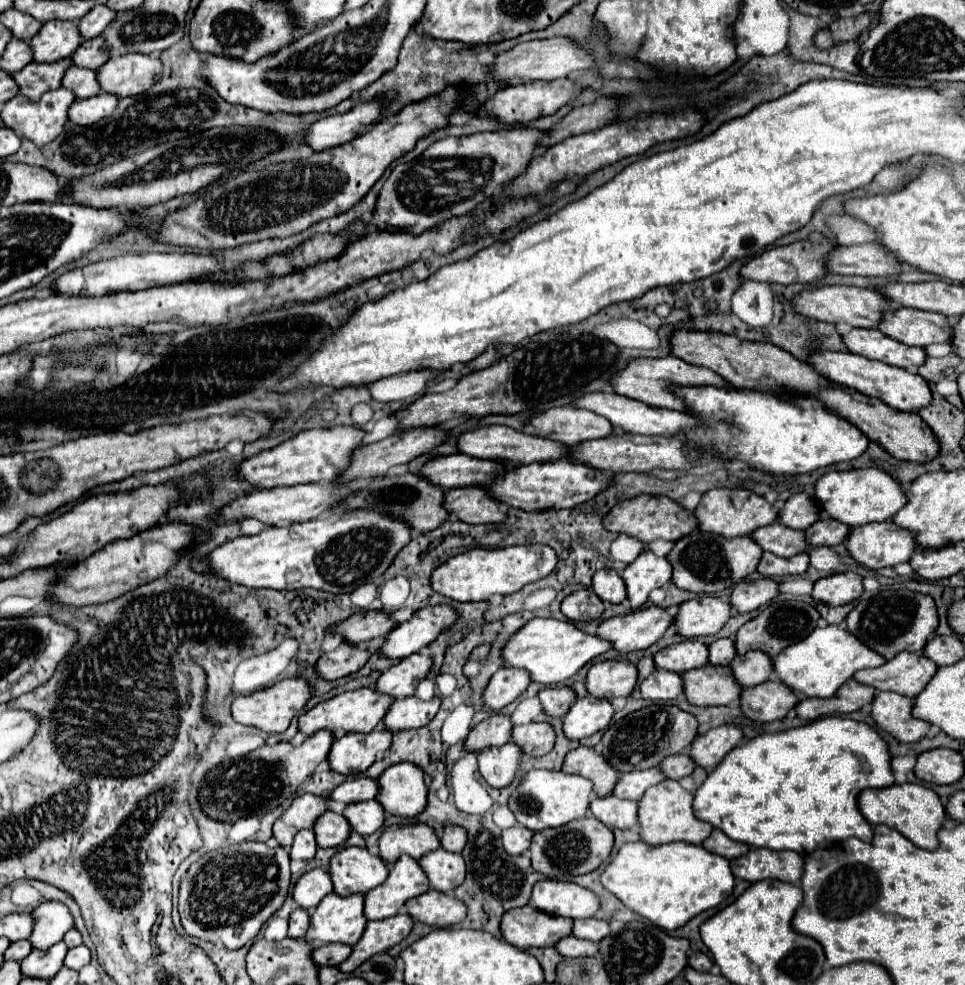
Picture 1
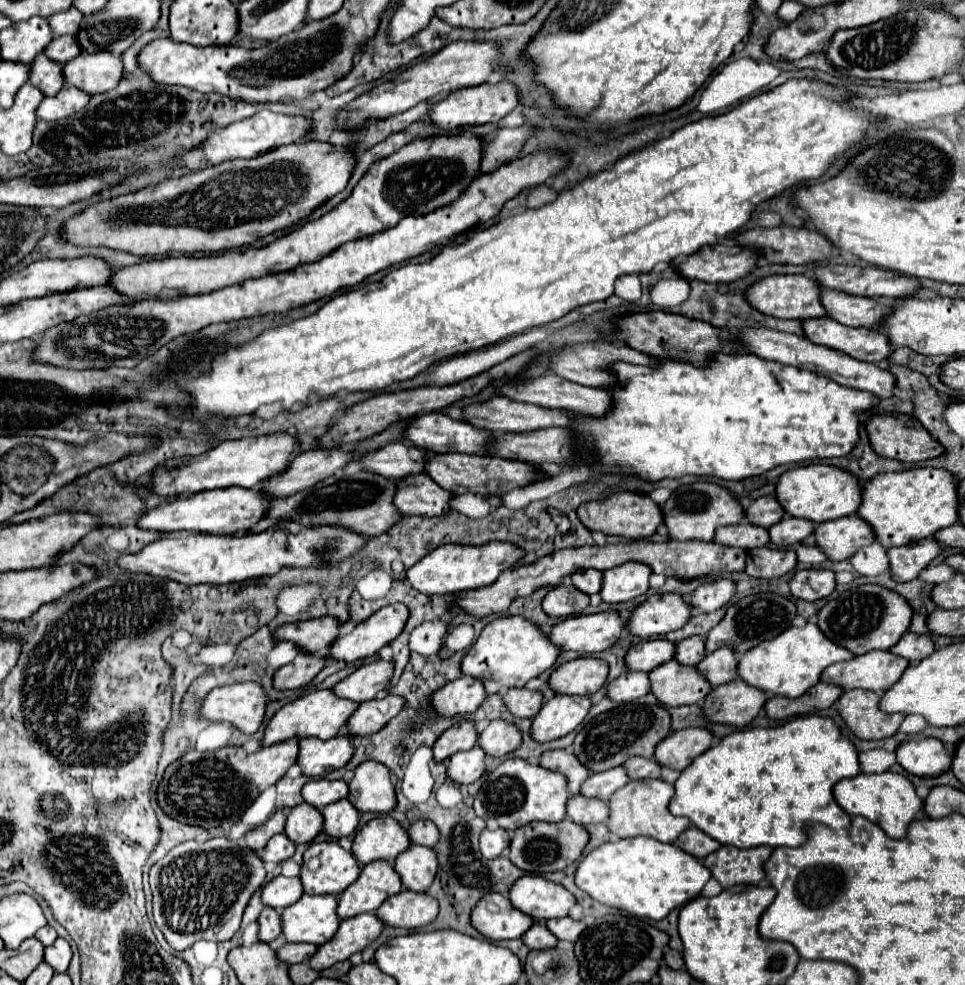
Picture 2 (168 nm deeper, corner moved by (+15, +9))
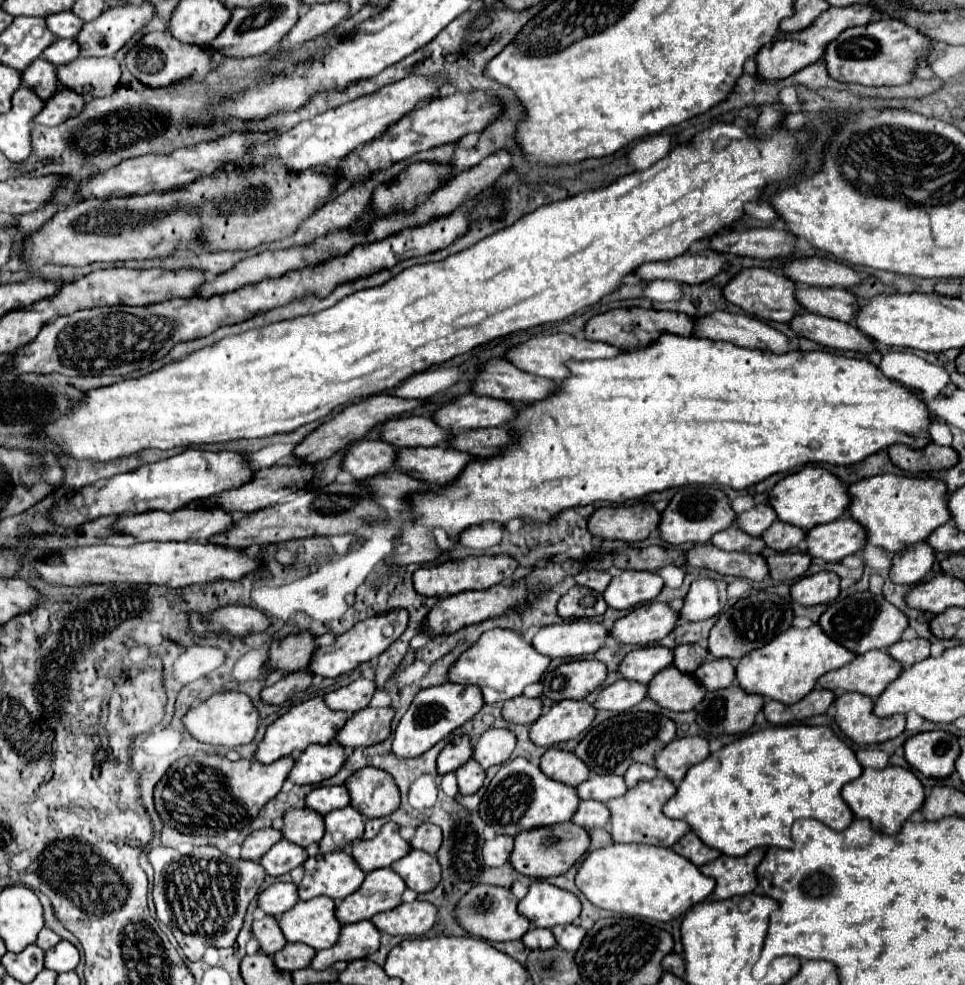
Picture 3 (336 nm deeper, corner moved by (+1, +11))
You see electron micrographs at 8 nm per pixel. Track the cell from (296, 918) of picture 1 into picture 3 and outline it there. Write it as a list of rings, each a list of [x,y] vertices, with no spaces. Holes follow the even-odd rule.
[[[275,917],[255,919],[253,927],[251,927],[251,935],[259,941],[259,949],[265,955],[275,955],[287,943],[287,941],[283,941],[283,933],[279,931]]]

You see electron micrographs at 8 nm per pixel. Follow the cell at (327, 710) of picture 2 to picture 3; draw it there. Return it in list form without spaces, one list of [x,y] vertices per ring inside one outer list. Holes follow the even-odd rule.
[[[313,697],[309,701],[293,705],[283,717],[279,717],[275,723],[271,723],[267,727],[267,733],[265,733],[263,741],[257,745],[255,759],[259,763],[263,763],[263,765],[269,765],[269,763],[273,763],[273,761],[277,761],[281,757],[299,755],[301,751],[305,751],[313,743],[327,745],[329,741],[335,739],[337,731],[343,727],[345,721],[347,721],[347,713],[343,713],[343,711],[331,711],[323,703],[323,697]]]

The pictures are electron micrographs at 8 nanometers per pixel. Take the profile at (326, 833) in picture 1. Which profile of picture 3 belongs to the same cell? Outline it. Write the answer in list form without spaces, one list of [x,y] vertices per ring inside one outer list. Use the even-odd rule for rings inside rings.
[[[289,809],[283,815],[281,833],[283,839],[299,847],[309,847],[311,843],[319,843],[323,839],[323,815],[313,813],[309,809]]]

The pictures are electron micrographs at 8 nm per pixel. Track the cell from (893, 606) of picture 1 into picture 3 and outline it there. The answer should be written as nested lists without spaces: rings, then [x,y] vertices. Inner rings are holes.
[[[851,593],[845,599],[839,599],[829,605],[829,609],[821,615],[819,627],[827,637],[831,637],[841,647],[849,649],[855,655],[863,655],[871,649],[887,649],[895,641],[899,641],[903,629],[907,627],[907,617],[895,609],[881,593]]]

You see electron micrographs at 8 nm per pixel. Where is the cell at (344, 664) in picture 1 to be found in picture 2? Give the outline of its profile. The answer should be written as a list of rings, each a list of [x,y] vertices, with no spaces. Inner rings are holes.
[[[299,651],[299,655],[289,665],[283,665],[281,669],[277,669],[275,679],[273,679],[275,687],[277,689],[303,687],[325,667],[325,663],[327,663],[327,659],[321,655]]]

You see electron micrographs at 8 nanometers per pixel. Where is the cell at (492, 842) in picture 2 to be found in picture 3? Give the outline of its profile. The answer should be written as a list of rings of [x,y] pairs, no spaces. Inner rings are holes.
[[[497,835],[495,839],[485,841],[485,845],[483,845],[483,861],[489,867],[499,867],[499,865],[509,861],[511,847],[513,847],[513,839],[511,837]]]

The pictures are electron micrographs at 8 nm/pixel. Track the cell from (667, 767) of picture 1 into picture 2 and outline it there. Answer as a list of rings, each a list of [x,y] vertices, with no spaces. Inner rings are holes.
[[[633,757],[625,763],[627,773],[631,779],[645,779],[645,777],[661,777],[661,765],[655,759],[645,759],[645,757]]]

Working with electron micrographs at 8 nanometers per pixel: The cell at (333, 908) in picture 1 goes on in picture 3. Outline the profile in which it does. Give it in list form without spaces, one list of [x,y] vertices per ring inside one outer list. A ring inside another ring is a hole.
[[[323,897],[295,903],[279,917],[279,927],[289,943],[305,943],[315,951],[333,947],[341,931],[341,923],[335,921],[335,901]]]

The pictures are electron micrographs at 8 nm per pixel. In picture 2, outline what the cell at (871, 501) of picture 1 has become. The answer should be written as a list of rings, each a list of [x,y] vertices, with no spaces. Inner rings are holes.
[[[805,465],[791,469],[781,475],[777,489],[775,489],[777,501],[783,505],[787,515],[811,519],[813,523],[823,523],[831,519],[839,519],[845,515],[853,515],[861,507],[861,481],[845,469],[833,467],[833,465]]]

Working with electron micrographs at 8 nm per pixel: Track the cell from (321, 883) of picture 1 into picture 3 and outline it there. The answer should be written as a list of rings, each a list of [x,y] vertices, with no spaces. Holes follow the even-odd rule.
[[[275,883],[275,885],[267,887],[263,893],[259,893],[257,907],[265,915],[279,917],[287,909],[291,909],[297,901],[299,901],[299,897],[295,895],[295,883]]]

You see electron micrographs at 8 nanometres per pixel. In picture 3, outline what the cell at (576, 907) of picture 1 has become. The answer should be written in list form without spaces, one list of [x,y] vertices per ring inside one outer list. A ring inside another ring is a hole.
[[[533,881],[529,893],[517,907],[519,915],[529,919],[533,927],[555,927],[573,923],[581,913],[579,899],[547,881]]]

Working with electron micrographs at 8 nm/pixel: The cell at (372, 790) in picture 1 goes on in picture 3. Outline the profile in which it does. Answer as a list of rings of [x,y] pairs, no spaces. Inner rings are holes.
[[[343,785],[315,787],[305,799],[305,807],[311,811],[317,811],[319,815],[325,815],[329,811],[335,811],[347,805],[349,805],[349,793]]]

